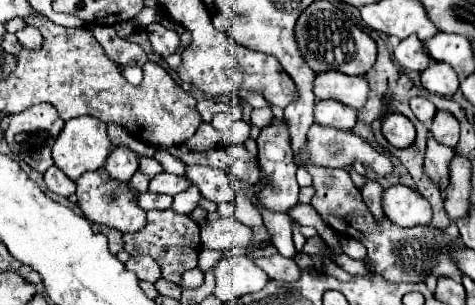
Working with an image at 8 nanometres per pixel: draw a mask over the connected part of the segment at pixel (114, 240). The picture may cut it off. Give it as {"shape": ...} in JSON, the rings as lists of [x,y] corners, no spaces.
{"shape":[[[97,226],[97,232],[105,234],[107,240],[109,240],[109,250],[111,254],[117,254],[123,250],[123,238],[121,238],[121,232],[115,230],[115,228],[109,228],[109,226]]]}

